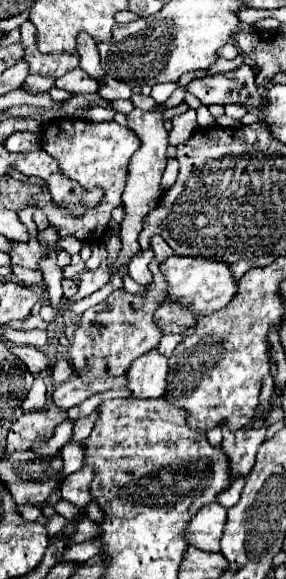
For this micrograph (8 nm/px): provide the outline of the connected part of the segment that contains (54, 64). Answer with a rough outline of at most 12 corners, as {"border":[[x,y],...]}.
{"border":[[30,21],[22,25],[24,61],[30,73],[60,77],[79,66],[74,53],[38,51],[38,33]]}

